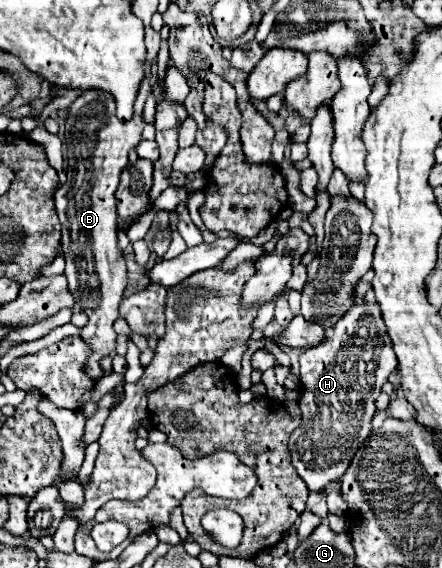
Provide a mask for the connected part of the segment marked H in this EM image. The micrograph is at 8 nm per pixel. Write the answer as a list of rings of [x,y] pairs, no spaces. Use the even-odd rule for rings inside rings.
[[[358,302],[348,310],[348,314],[338,320],[338,324],[326,330],[326,340],[308,348],[300,354],[300,400],[298,406],[302,410],[300,430],[292,432],[288,440],[288,452],[292,456],[292,464],[298,476],[306,482],[310,492],[322,492],[330,482],[342,478],[346,468],[350,466],[352,456],[358,446],[372,432],[372,418],[376,412],[376,400],[370,400],[374,392],[380,392],[388,376],[396,370],[396,356],[392,352],[392,344],[386,334],[386,326],[380,314],[378,304]]]

